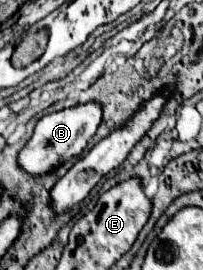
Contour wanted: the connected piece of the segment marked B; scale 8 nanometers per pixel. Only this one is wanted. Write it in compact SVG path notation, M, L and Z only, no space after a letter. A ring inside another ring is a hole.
M98 101L80 103L80 105L74 105L74 107L44 115L36 123L32 139L20 151L20 167L24 167L24 171L28 171L32 175L50 173L52 169L56 169L64 161L68 161L72 157L78 157L86 149L90 137L94 137L100 123L102 123L102 105Z

